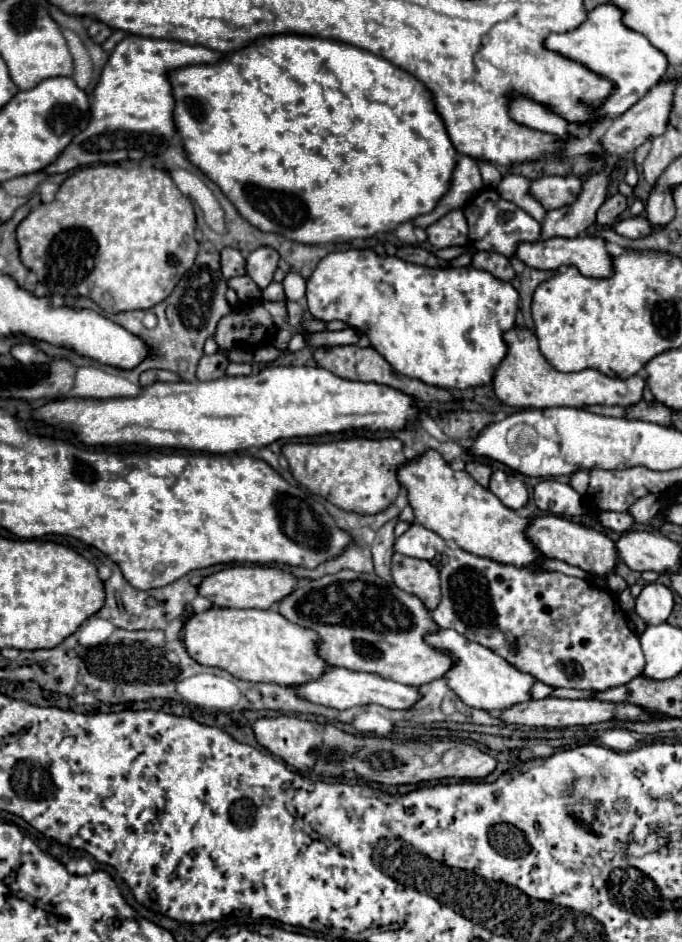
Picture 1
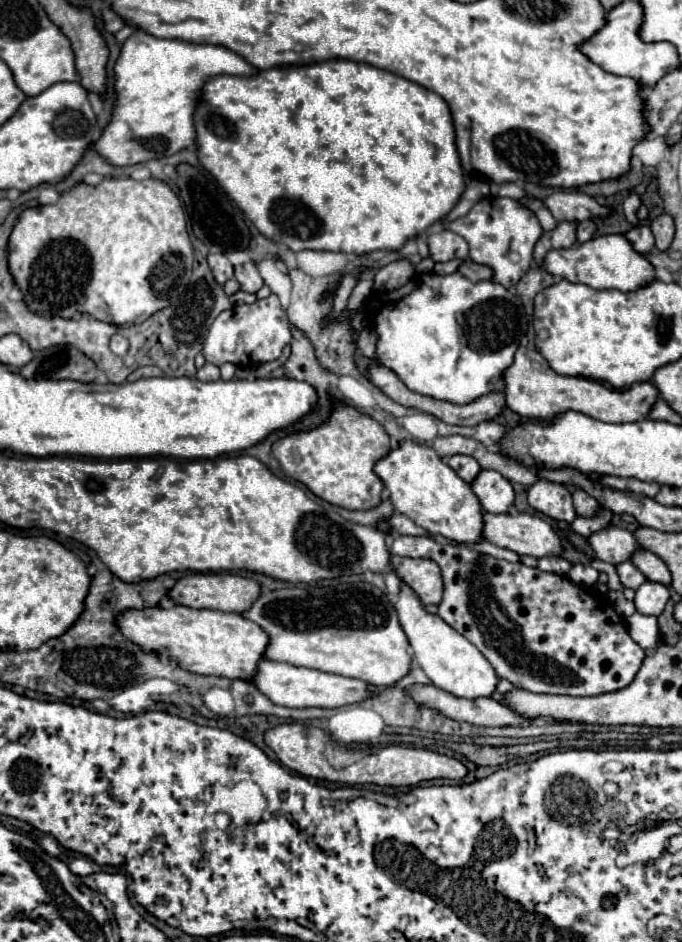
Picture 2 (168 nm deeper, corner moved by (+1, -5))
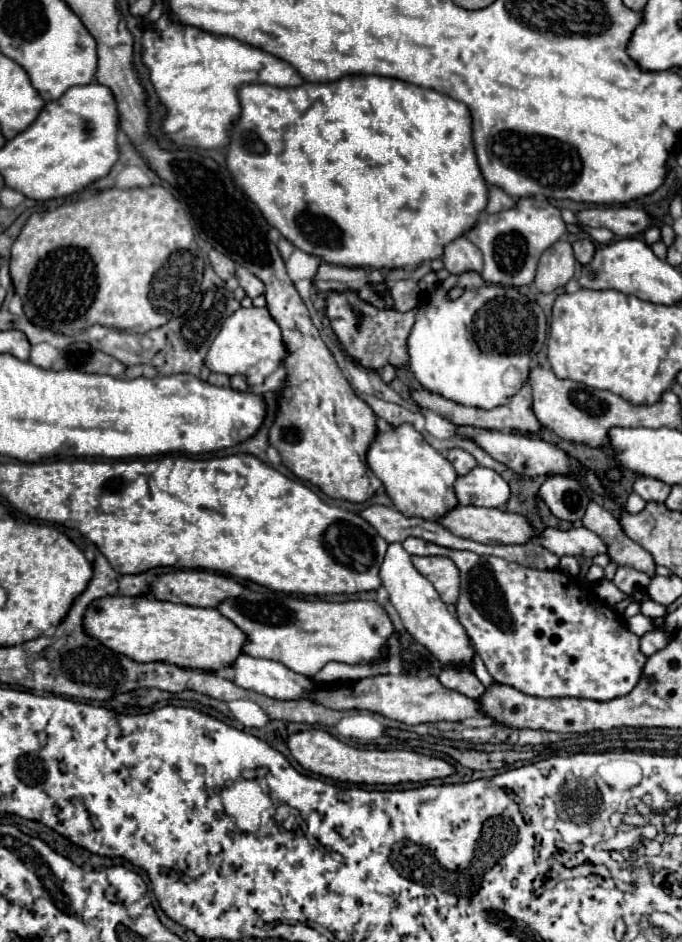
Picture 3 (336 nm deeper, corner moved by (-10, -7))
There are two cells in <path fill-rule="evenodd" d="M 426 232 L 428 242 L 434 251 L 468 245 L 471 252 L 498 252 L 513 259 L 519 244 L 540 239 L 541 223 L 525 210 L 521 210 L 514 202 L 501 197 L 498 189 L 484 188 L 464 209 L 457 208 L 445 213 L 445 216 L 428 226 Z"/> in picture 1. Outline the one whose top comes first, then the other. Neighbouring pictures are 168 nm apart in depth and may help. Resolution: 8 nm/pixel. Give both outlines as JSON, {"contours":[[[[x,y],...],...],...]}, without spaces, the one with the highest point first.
{"contours":[[[[482,189],[482,192],[474,196],[473,201],[464,207],[464,213],[468,222],[468,247],[471,252],[498,252],[513,259],[519,244],[540,239],[541,223],[525,210],[521,210],[514,202],[501,197],[498,189]]],[[[457,208],[445,213],[445,216],[428,226],[426,232],[434,251],[468,245],[468,222],[464,209]]]]}

